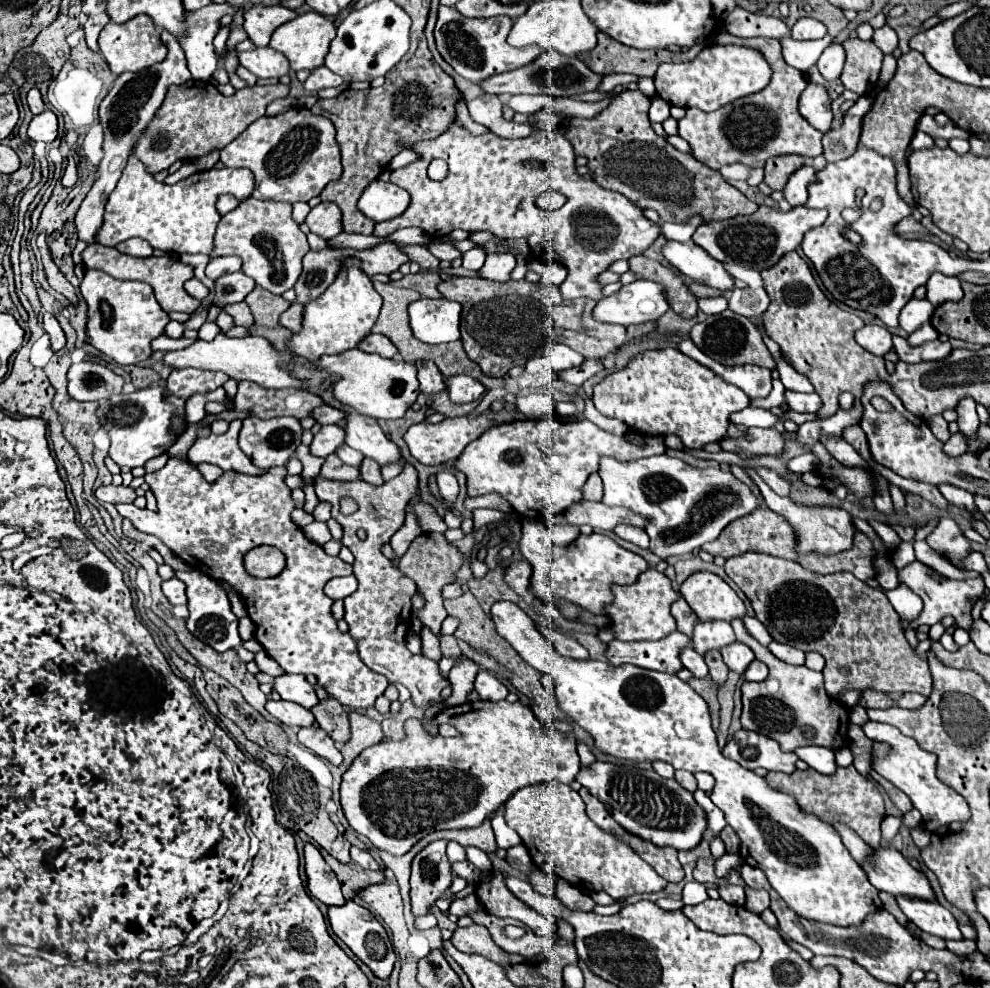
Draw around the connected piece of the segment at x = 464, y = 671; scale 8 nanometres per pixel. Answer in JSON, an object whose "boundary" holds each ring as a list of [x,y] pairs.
{"boundary":[[[473,661],[459,663],[455,669],[451,669],[449,681],[453,683],[451,685],[453,693],[451,693],[449,699],[445,699],[445,705],[461,705],[461,703],[467,703],[467,697],[473,691],[475,675],[477,675],[477,665]]]}

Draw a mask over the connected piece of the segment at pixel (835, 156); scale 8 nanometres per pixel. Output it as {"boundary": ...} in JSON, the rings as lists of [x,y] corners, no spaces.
{"boundary":[[[845,115],[843,127],[839,131],[827,131],[827,135],[823,137],[823,149],[825,149],[823,157],[829,163],[851,157],[857,149],[859,133],[861,133],[861,117]]]}

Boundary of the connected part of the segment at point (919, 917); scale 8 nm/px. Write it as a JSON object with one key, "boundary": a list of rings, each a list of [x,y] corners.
{"boundary":[[[897,897],[897,903],[907,919],[913,921],[921,931],[937,935],[941,939],[963,939],[957,919],[939,903],[909,897]]]}

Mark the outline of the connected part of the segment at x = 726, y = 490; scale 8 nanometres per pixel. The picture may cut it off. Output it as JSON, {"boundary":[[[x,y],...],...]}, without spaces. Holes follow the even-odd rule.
{"boundary":[[[667,455],[635,461],[603,457],[599,475],[605,489],[603,505],[625,507],[643,517],[647,521],[645,533],[651,537],[649,551],[661,559],[699,549],[703,543],[717,539],[731,521],[757,509],[755,495],[747,485],[737,481],[733,473],[721,469],[693,469],[681,459]],[[697,503],[699,515],[695,515]]]}

